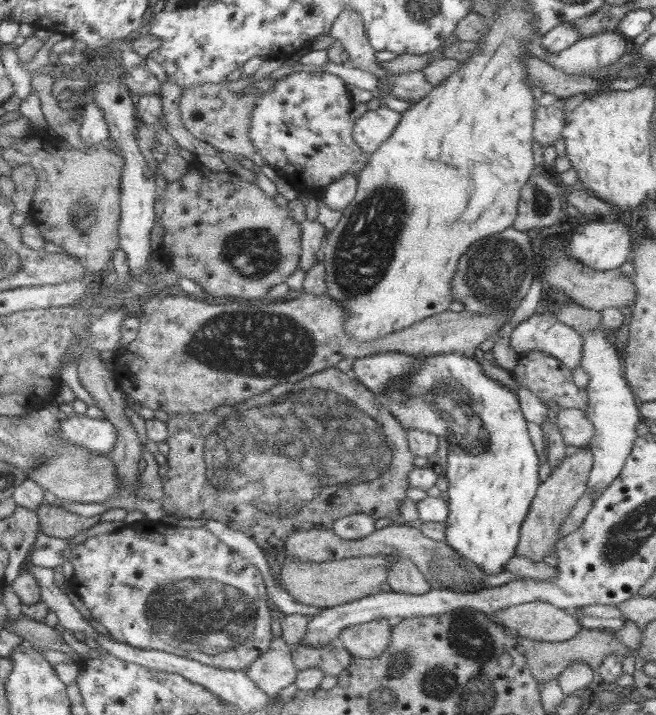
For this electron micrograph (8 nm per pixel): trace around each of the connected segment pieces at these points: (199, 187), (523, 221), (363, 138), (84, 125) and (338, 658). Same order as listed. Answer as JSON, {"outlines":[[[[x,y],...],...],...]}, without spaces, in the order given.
{"outlines":[[[[194,161],[188,168],[187,174],[178,181],[169,183],[167,189],[163,193],[164,215],[159,219],[159,224],[165,228],[165,234],[162,239],[161,246],[165,256],[169,256],[170,264],[177,269],[181,277],[193,280],[195,283],[201,285],[209,297],[240,297],[242,299],[251,301],[258,301],[262,298],[267,298],[268,293],[273,287],[287,282],[287,278],[300,268],[300,256],[304,250],[303,233],[299,222],[295,222],[291,217],[291,211],[287,207],[281,208],[275,203],[275,200],[269,198],[263,193],[263,190],[257,186],[256,182],[247,182],[239,180],[238,176],[233,176],[233,172],[221,171],[211,172],[209,168],[201,165],[201,163]]],[[[536,169],[520,188],[512,227],[523,232],[539,226],[551,226],[561,217],[565,206],[563,192],[547,170]]],[[[382,104],[377,110],[367,110],[355,125],[357,144],[370,156],[387,142],[400,125],[402,113]]],[[[97,101],[86,103],[84,119],[80,126],[80,135],[87,144],[99,144],[112,141],[110,124],[105,111]]],[[[338,643],[313,647],[299,645],[293,649],[292,657],[299,671],[320,668],[325,674],[336,677],[354,660],[351,652]]]]}

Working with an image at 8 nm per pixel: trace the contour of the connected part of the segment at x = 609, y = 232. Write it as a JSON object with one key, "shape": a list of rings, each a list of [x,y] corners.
{"shape":[[[624,216],[609,223],[587,221],[577,226],[569,238],[569,256],[593,270],[618,268],[628,258],[631,248],[631,234],[627,229],[627,220],[628,217]]]}

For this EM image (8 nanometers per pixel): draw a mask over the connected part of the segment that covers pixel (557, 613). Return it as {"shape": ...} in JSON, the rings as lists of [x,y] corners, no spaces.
{"shape":[[[541,601],[508,606],[491,616],[509,631],[532,641],[563,642],[581,628],[570,611]]]}

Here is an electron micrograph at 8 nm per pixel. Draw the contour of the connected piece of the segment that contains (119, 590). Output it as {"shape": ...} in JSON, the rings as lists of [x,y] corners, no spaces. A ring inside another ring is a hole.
{"shape":[[[130,525],[114,530],[111,533],[103,533],[87,537],[82,543],[72,547],[69,562],[72,563],[74,574],[71,576],[73,591],[80,597],[84,606],[91,612],[91,615],[101,623],[112,638],[119,642],[124,642],[131,646],[136,646],[143,650],[163,650],[179,656],[190,658],[202,662],[209,666],[223,667],[225,670],[245,671],[251,666],[257,658],[263,653],[267,653],[273,642],[271,634],[271,610],[267,606],[269,594],[267,586],[263,582],[261,572],[257,566],[251,563],[240,552],[227,546],[216,534],[213,534],[206,526],[202,527],[181,527],[179,525],[166,526],[166,533],[151,532],[147,528],[135,530]]]}

